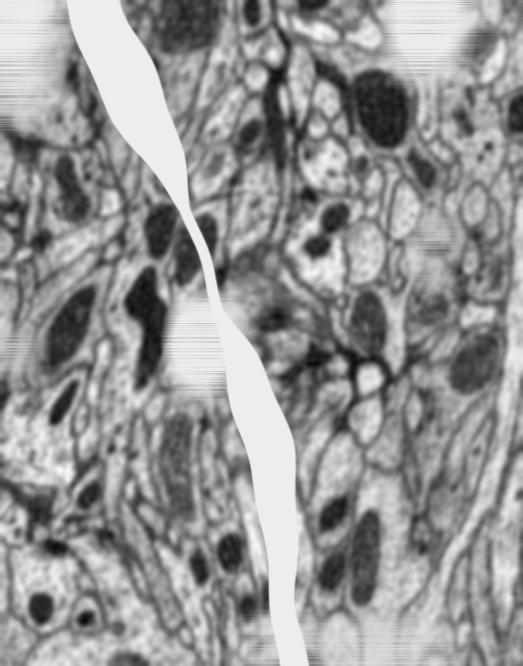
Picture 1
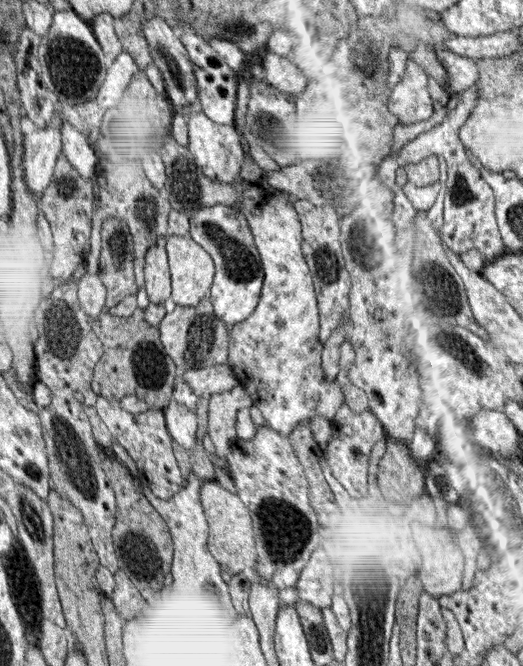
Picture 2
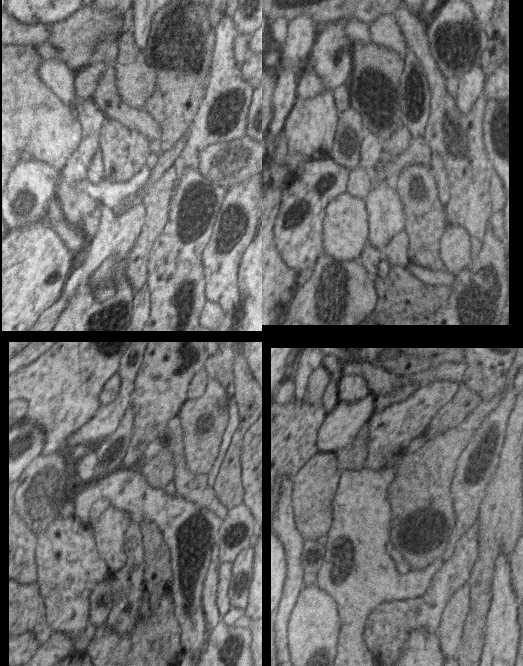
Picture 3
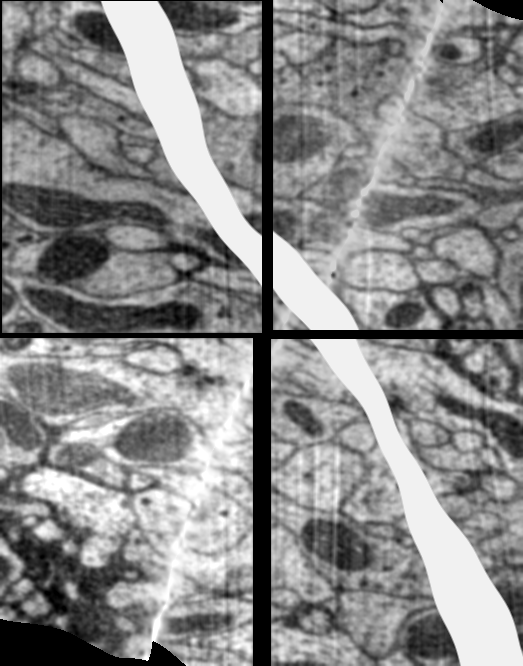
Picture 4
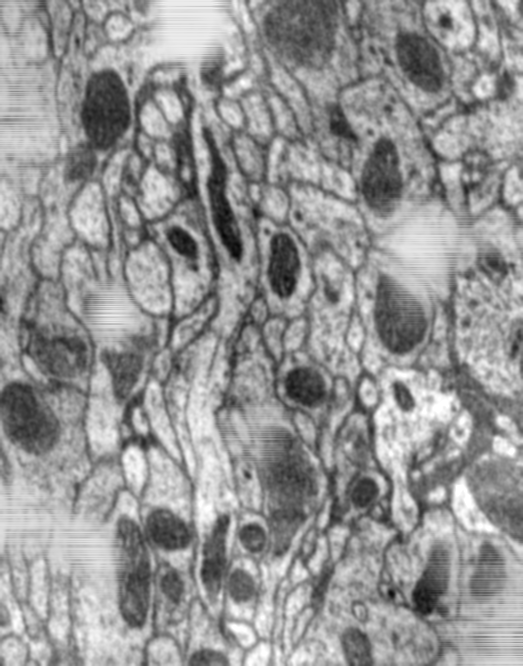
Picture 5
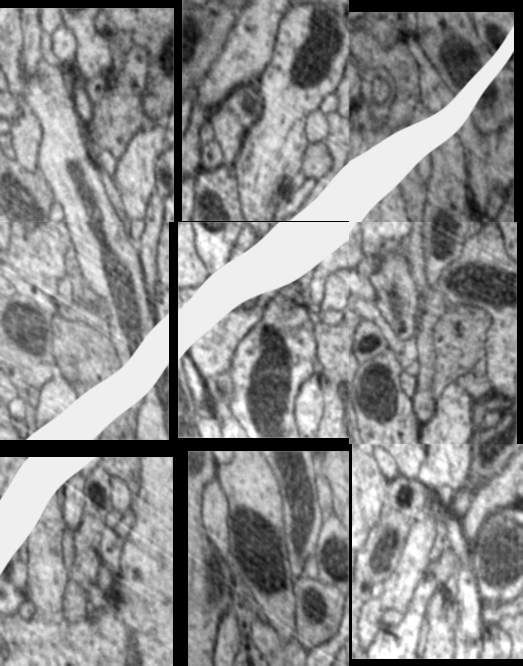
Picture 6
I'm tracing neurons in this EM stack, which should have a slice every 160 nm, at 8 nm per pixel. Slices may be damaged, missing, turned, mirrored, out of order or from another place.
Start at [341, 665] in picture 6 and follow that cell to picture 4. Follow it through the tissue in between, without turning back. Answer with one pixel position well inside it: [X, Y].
[57, 391]

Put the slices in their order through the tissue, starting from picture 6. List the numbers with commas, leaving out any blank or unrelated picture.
6, 4, 5, 1, 3, 2

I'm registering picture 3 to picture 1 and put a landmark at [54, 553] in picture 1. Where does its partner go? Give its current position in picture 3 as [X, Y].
[67, 526]

